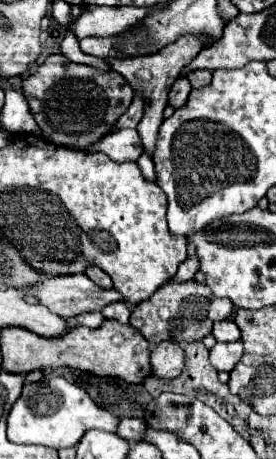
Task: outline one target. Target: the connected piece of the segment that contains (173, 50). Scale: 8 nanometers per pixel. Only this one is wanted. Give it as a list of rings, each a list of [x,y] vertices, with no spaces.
[[[185,35],[185,37],[169,43],[167,47],[163,47],[161,51],[157,51],[157,53],[153,53],[153,55],[143,55],[143,57],[133,57],[133,59],[131,59],[131,57],[123,57],[123,59],[121,59],[121,57],[111,57],[111,59],[105,59],[105,63],[107,63],[113,71],[121,73],[121,75],[131,83],[133,91],[143,93],[145,99],[147,99],[145,115],[143,115],[143,119],[139,121],[139,127],[137,127],[139,137],[141,137],[141,141],[143,141],[145,153],[153,155],[153,151],[155,151],[155,147],[157,147],[159,127],[161,127],[161,123],[163,123],[163,109],[165,109],[165,105],[167,105],[167,93],[169,93],[171,85],[173,85],[175,79],[179,77],[181,69],[183,69],[187,63],[191,63],[191,59],[195,59],[195,55],[197,55],[209,41],[211,41],[211,39],[209,39],[207,35]]]

